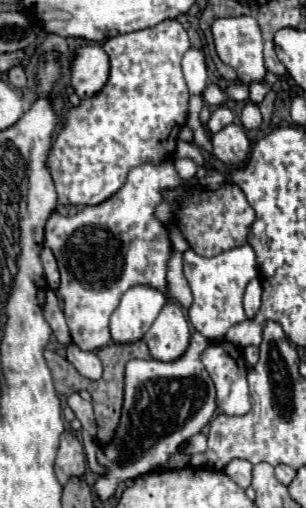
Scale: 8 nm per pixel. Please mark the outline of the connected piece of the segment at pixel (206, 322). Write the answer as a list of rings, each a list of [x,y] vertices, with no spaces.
[[[249,243],[223,251],[221,255],[215,257],[201,257],[193,249],[187,249],[183,253],[183,261],[185,261],[183,271],[193,293],[193,305],[189,307],[189,321],[207,339],[225,337],[229,327],[247,319],[243,311],[243,293],[247,283],[259,275],[255,251],[251,249]]]

